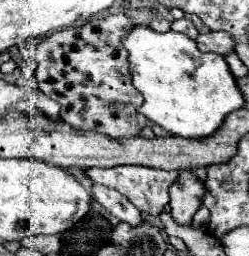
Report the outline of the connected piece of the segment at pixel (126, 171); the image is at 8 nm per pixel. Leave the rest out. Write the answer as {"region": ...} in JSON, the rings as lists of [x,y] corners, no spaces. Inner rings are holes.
{"region":[[[115,166],[115,168],[89,168],[87,176],[91,182],[119,190],[127,196],[141,212],[161,214],[163,206],[169,204],[169,186],[177,180],[175,170],[157,170],[145,166]]]}

